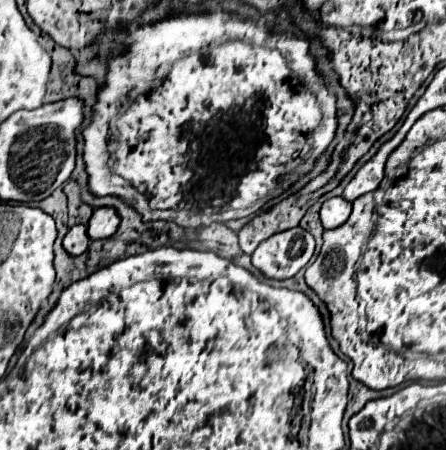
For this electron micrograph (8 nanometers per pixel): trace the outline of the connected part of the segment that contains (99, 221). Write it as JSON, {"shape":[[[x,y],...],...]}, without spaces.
{"shape":[[[98,207],[88,221],[88,235],[90,239],[106,239],[110,237],[120,225],[120,217],[114,207]]]}

